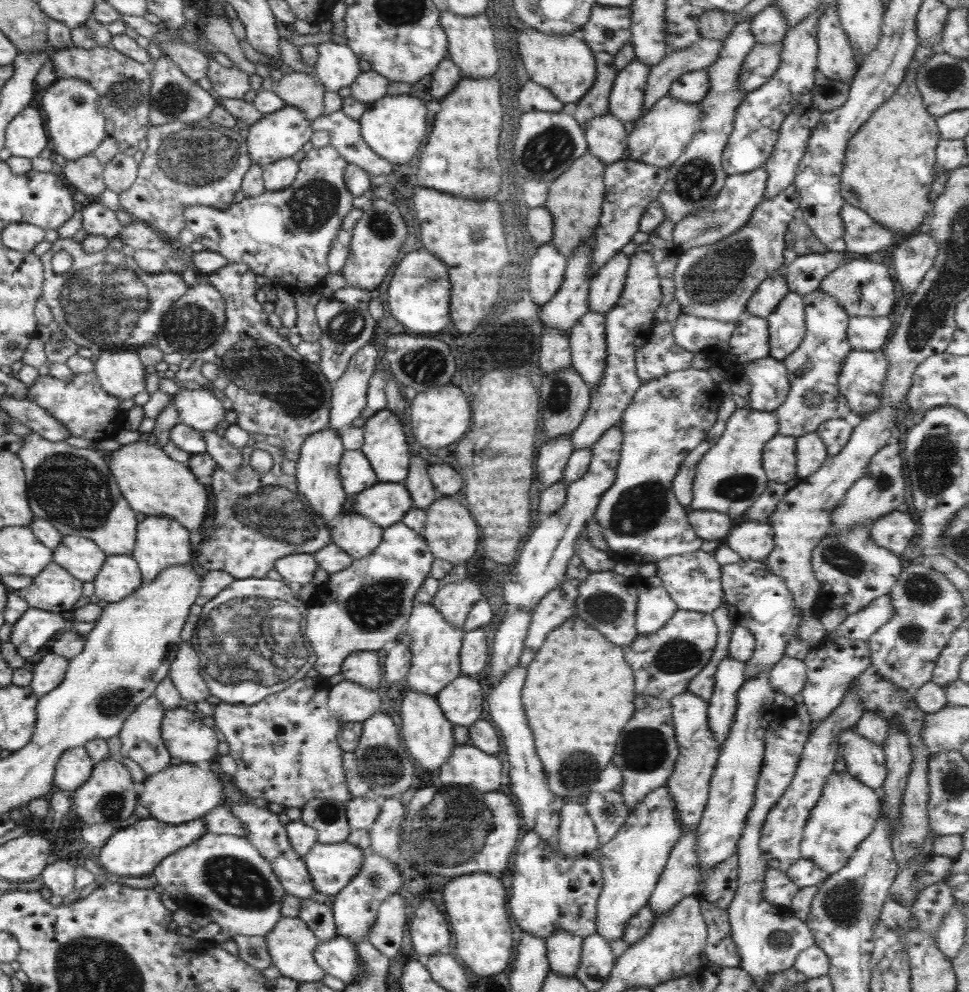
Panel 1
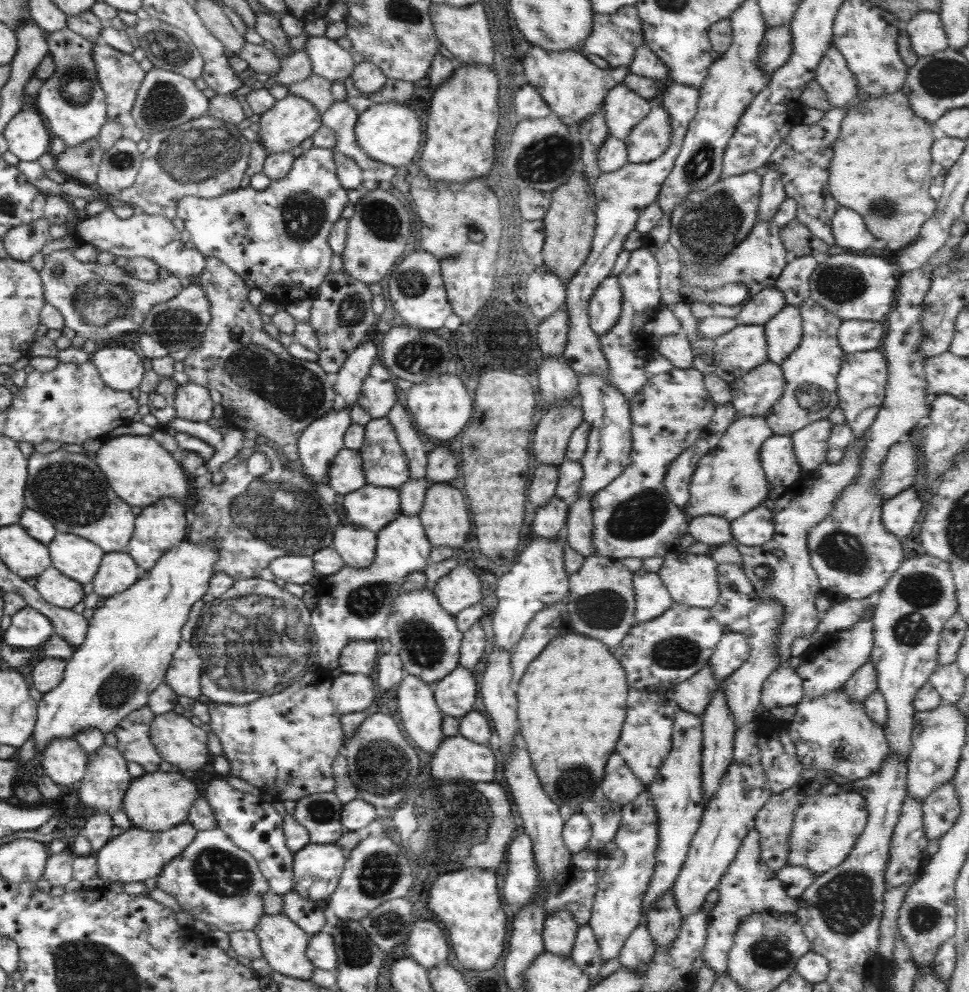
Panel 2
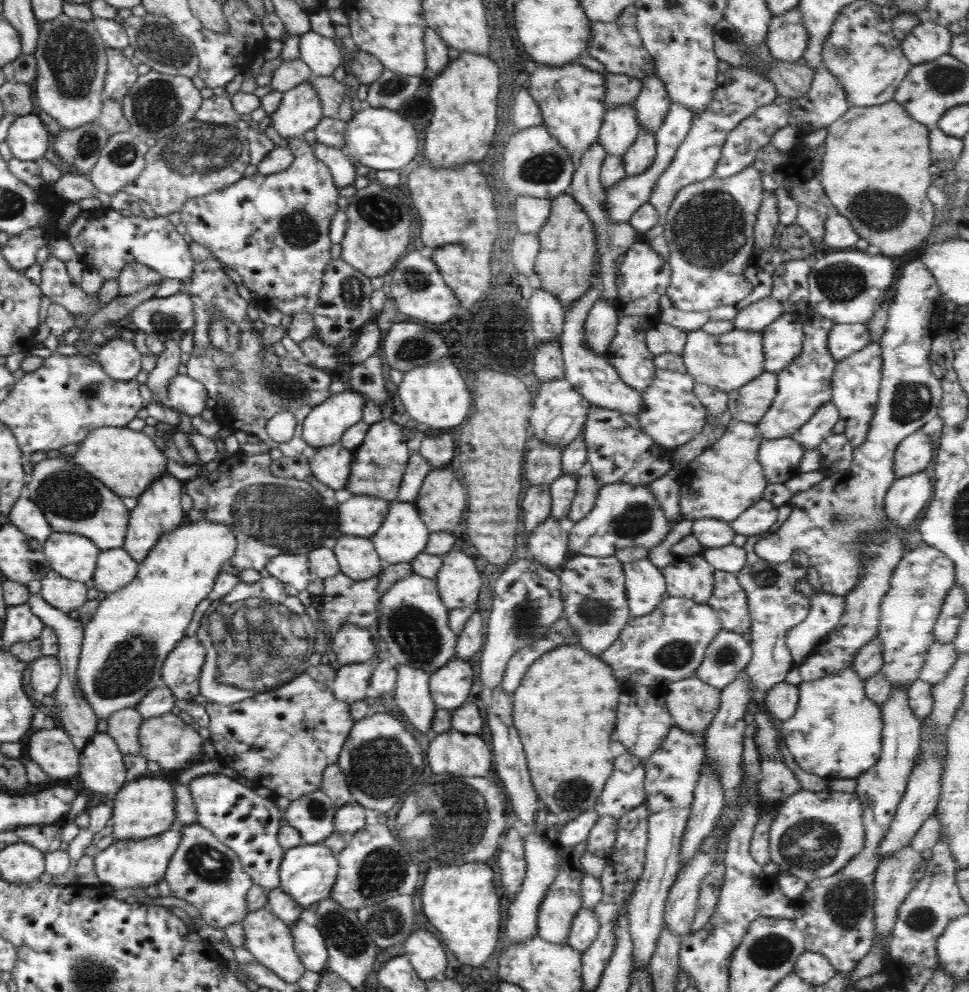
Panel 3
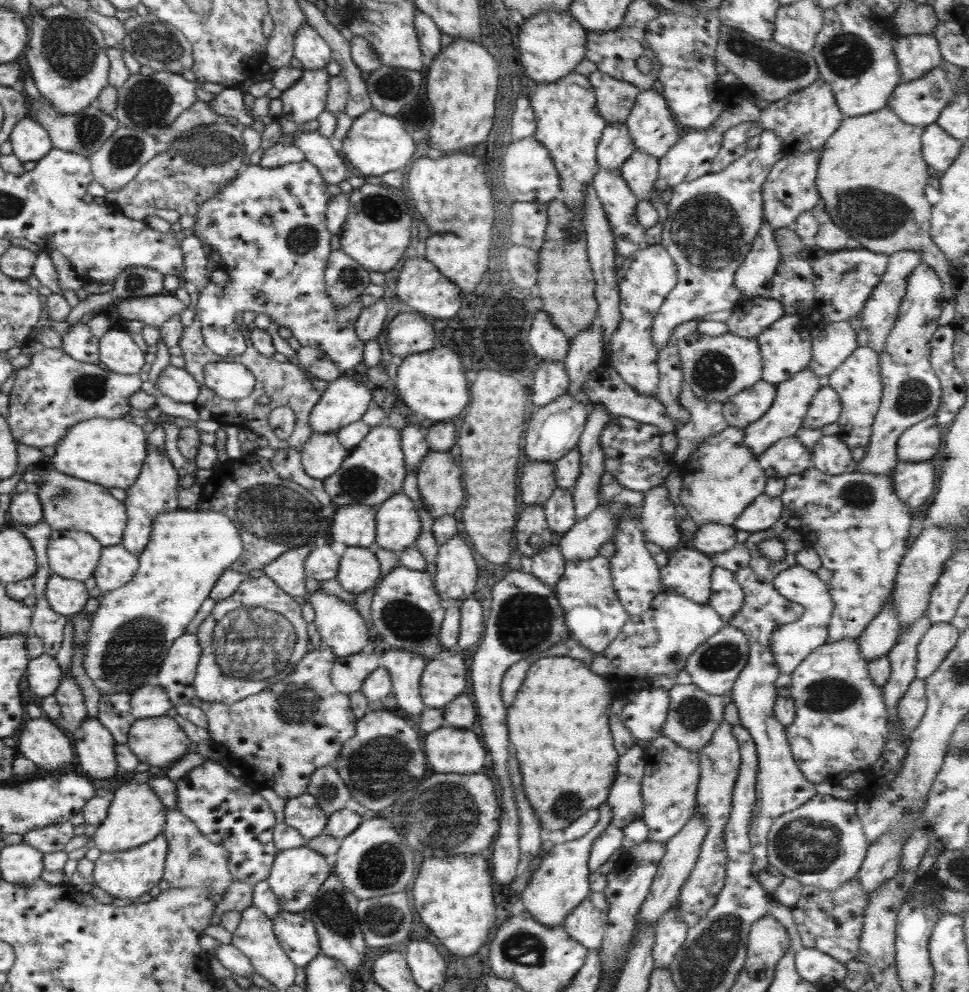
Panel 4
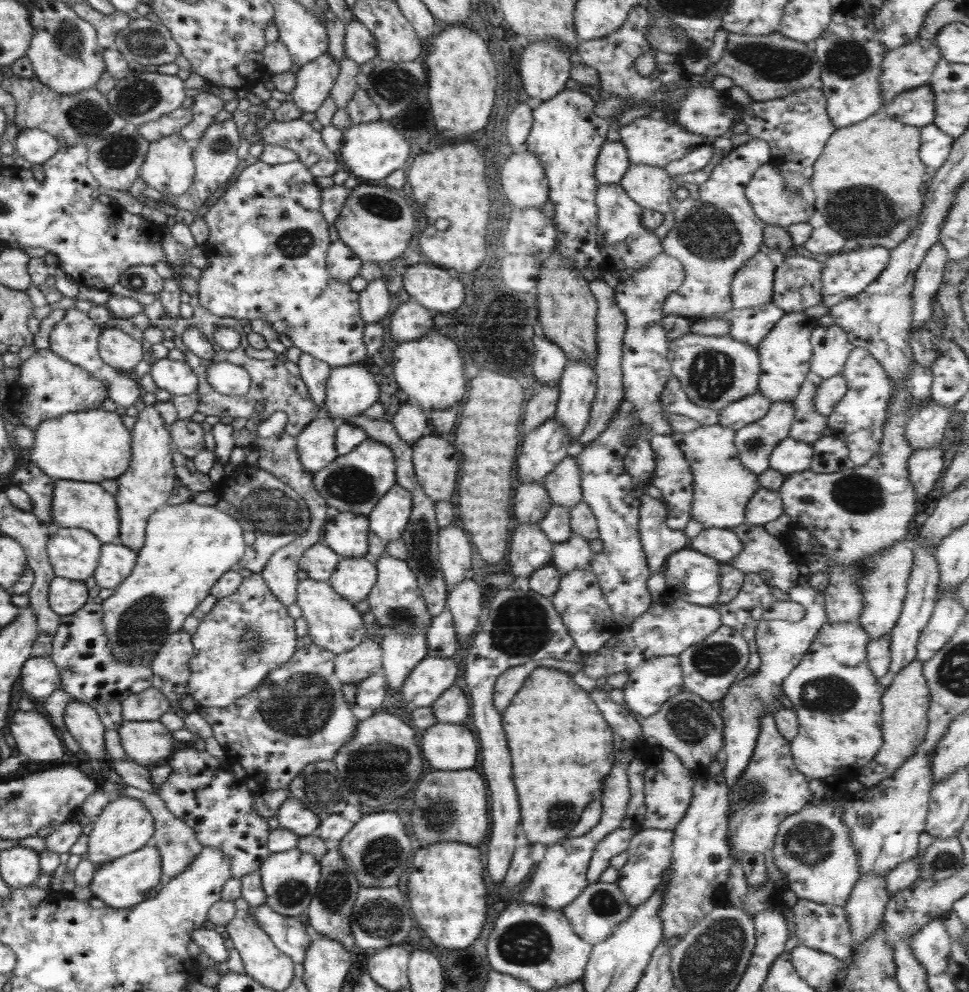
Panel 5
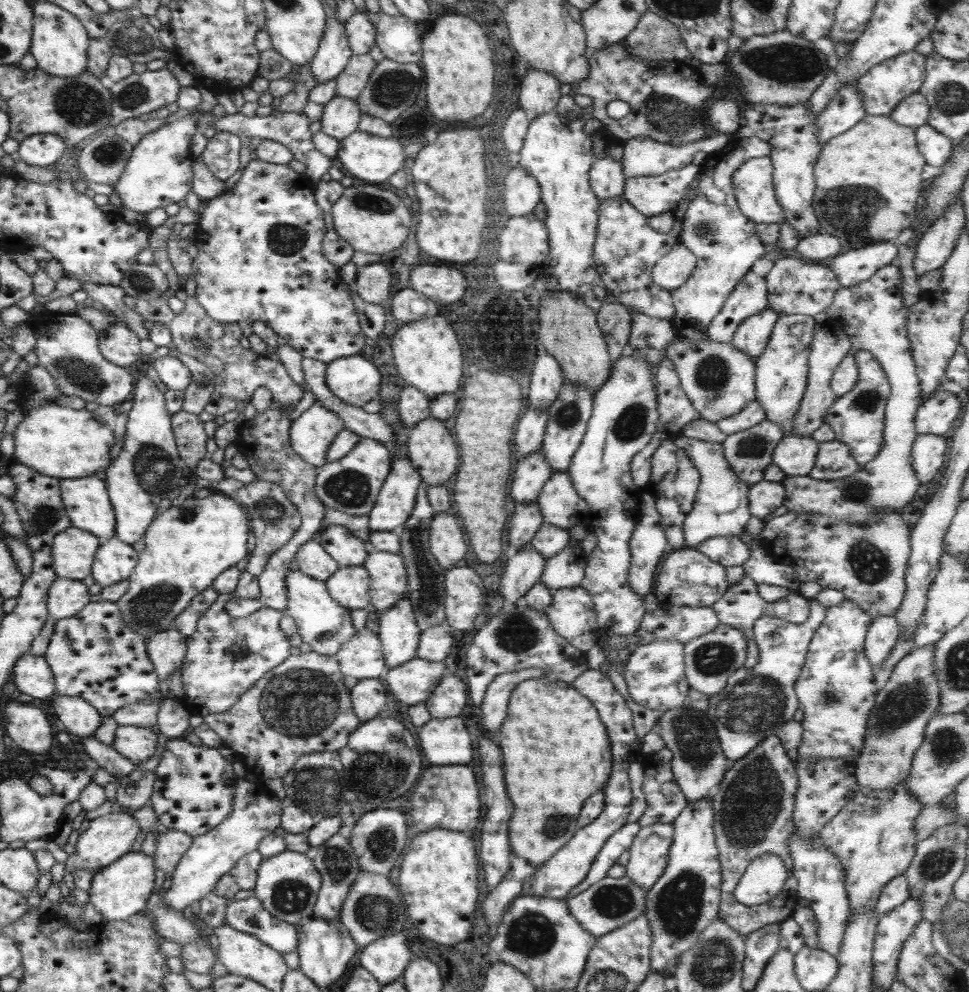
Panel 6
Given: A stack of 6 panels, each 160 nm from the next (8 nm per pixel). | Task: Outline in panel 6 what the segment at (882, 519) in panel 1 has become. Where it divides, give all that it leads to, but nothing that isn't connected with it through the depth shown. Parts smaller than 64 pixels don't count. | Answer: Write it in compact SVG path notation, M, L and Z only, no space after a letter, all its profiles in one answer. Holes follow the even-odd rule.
M916 434L910 455L911 469L918 484L929 482L943 466L943 454L947 446L942 436L934 434Z

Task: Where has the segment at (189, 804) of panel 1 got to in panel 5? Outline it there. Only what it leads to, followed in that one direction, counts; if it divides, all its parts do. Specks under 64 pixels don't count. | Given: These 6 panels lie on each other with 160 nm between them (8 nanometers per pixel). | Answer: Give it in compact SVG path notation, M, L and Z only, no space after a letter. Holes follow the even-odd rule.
M117 796L92 820L87 840L87 860L96 867L141 848L153 832L153 819L140 800Z

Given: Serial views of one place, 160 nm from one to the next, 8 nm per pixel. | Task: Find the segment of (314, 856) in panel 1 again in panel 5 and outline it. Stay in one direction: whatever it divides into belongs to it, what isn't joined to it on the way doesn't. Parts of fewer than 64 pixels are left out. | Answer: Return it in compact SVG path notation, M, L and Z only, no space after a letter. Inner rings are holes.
M297 848L270 853L257 871L265 895L264 904L277 914L294 917L299 916L308 907L321 874L318 859Z

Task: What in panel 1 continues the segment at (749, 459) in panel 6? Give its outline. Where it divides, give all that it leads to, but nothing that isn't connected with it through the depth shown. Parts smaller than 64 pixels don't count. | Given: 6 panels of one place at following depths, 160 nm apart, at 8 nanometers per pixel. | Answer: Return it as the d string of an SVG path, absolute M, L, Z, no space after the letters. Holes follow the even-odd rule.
M818 289L802 296L805 334L801 342L782 363L786 368L789 390L785 400L773 413L777 417L777 434L797 438L813 432L817 425L833 417L838 395L838 374L850 351L846 326L850 317L830 296Z

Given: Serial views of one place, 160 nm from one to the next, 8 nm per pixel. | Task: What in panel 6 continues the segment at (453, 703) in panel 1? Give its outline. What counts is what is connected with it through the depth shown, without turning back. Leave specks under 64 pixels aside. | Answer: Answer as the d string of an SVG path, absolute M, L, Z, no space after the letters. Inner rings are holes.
M413 657L399 666L386 669L382 680L388 692L394 696L394 700L408 706L424 702L443 675L445 666L441 662L429 662L427 659Z

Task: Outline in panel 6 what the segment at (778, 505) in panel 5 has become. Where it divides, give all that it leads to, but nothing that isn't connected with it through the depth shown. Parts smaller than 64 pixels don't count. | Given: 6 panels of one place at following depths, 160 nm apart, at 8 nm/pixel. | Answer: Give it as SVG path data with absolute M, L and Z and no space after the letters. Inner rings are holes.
M761 480L749 487L747 494L750 516L763 519L770 512L782 506L783 486L782 482L767 482Z

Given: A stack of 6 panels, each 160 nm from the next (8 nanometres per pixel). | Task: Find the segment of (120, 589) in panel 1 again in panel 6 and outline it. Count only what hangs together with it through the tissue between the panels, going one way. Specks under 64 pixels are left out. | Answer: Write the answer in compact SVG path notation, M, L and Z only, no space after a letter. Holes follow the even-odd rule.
M117 538L101 541L95 551L90 575L99 586L109 586L120 580L125 580L133 570L138 559L138 552L129 544L124 544Z

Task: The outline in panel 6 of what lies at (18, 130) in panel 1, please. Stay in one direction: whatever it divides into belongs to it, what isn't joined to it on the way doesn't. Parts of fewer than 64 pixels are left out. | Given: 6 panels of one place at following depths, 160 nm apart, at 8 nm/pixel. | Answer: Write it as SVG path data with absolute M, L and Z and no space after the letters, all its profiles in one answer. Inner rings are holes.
M33 134L20 140L15 154L25 164L49 168L65 152L66 144L51 134Z

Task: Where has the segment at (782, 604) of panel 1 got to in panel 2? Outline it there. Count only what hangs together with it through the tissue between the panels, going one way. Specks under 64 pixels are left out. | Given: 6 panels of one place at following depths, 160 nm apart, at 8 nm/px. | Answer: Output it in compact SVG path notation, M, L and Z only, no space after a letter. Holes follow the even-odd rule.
M740 563L718 564L716 569L718 598L715 605L708 610L709 615L724 632L737 632L746 636L750 646L750 653L745 662L722 682L722 693L734 728L737 729L758 714L763 681L779 666L776 634L783 618L783 607L773 599L761 599L756 595L752 584L745 578Z

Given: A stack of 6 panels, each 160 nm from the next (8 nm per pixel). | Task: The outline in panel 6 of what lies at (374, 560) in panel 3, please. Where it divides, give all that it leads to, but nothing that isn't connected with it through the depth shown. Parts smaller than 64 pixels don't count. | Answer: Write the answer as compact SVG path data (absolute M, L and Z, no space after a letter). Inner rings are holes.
M362 565L338 567L324 583L330 598L347 611L369 609L368 572Z

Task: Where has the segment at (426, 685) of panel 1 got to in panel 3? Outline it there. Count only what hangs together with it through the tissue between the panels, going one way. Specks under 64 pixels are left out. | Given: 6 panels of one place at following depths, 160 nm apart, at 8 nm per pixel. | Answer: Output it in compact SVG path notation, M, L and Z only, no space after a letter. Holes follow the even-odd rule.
M416 574L399 578L377 602L378 640L385 642L393 662L425 671L436 671L456 654L456 635L447 626L448 609L441 603L434 579Z

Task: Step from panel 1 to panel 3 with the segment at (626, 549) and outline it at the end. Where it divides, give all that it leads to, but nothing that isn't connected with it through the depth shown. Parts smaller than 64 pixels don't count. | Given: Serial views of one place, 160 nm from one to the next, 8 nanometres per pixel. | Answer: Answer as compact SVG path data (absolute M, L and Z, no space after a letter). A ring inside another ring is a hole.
M665 353L652 358L654 375L651 384L640 393L642 407L636 415L639 428L653 441L660 450L671 452L677 445L689 442L706 423L707 411L700 400L693 394L695 382L686 372L679 355ZM619 482L601 484L593 508L577 520L577 524L573 524L568 534L567 548L575 555L594 557L611 556L617 548L631 545L649 550L663 542L665 534L673 528L671 524L663 516L647 484L639 487Z

